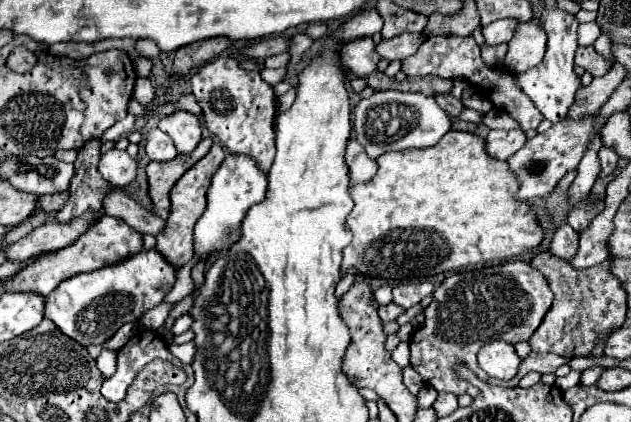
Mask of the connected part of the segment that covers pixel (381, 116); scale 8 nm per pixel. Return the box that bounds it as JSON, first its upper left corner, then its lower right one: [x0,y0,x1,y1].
[354,91,450,159]

